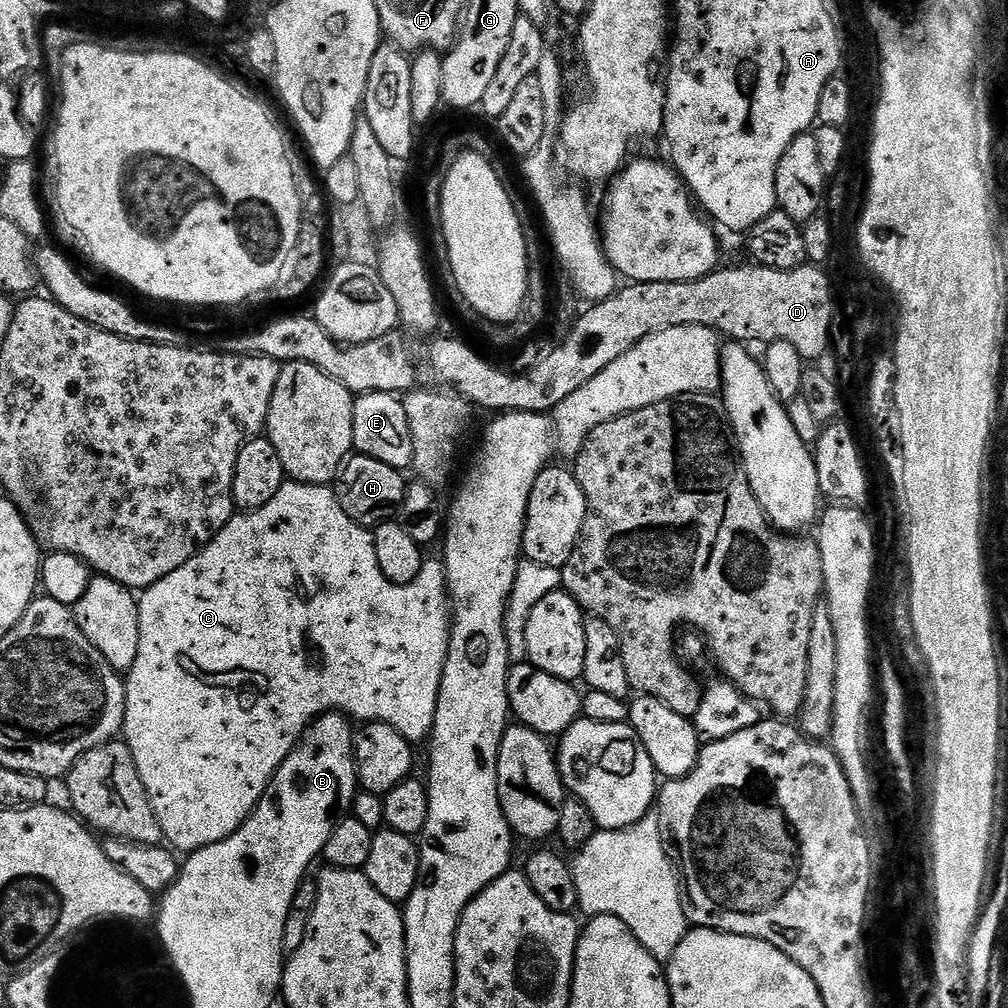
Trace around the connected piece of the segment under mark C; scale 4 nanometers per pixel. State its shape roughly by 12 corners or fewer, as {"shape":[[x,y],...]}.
{"shape":[[331,487],[139,593],[122,739],[177,853],[326,712],[431,737],[450,635]]}

